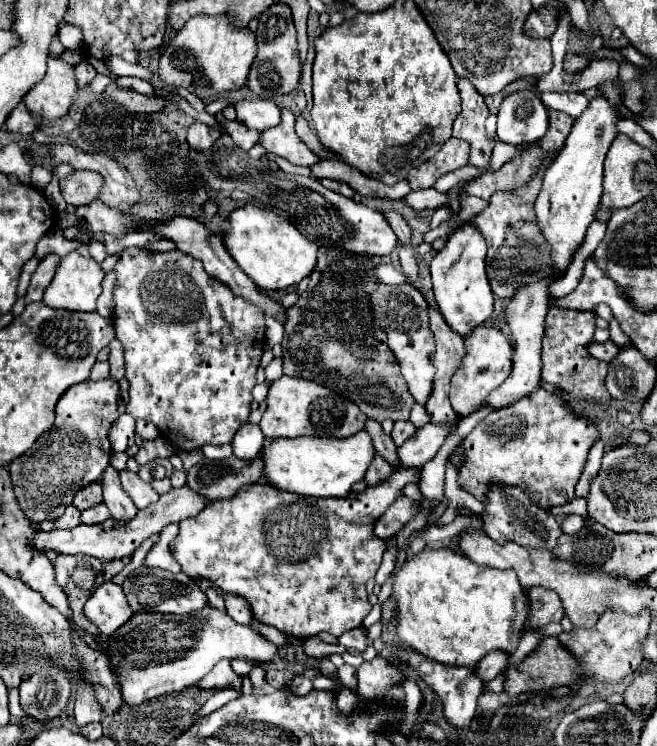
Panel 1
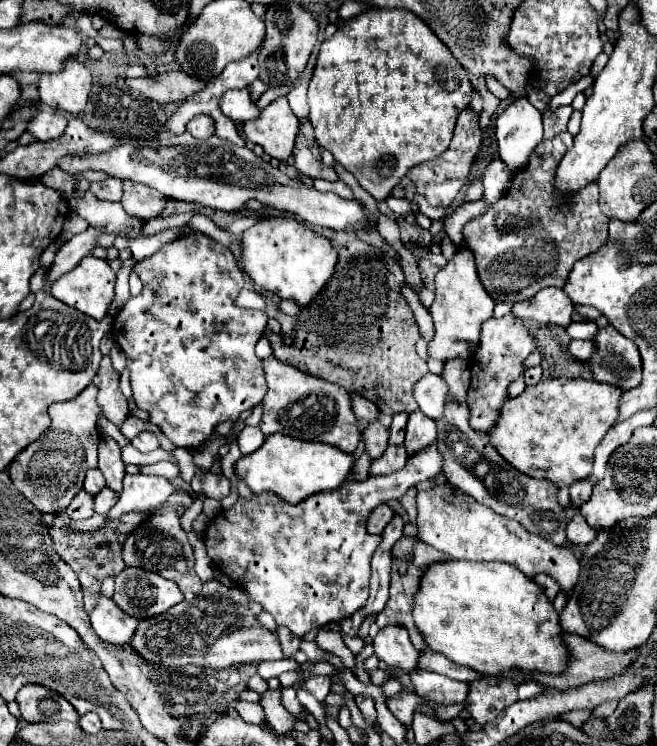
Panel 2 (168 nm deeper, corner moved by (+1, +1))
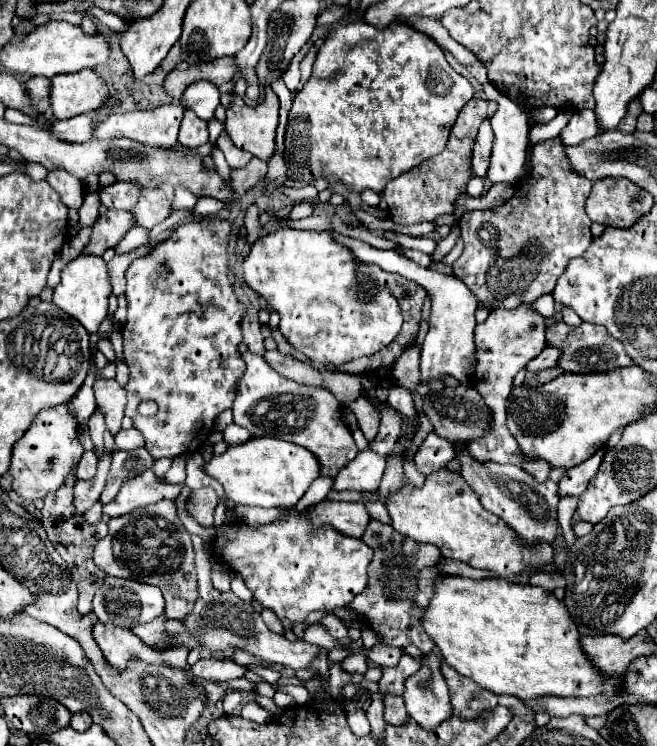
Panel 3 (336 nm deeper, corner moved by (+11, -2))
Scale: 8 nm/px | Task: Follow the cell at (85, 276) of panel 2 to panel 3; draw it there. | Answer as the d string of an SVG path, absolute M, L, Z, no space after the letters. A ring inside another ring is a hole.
M79 255L71 263L67 263L61 271L61 283L53 289L53 303L63 309L67 315L75 317L83 323L89 333L99 329L99 323L107 315L107 299L111 295L111 283L107 275L107 265L101 257Z

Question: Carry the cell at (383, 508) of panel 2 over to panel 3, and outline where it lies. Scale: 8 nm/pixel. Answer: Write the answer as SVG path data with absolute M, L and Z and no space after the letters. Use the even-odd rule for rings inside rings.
M321 501L315 507L309 507L311 521L315 525L331 525L337 531L359 537L369 525L369 511L363 503L345 503L345 501Z

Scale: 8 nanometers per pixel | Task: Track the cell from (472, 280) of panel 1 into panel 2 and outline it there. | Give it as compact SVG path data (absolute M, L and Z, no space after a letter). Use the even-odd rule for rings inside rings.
M459 248L453 260L435 274L435 302L429 308L435 322L435 336L429 342L429 356L441 362L453 358L471 360L479 346L481 324L493 316L493 306L495 302L479 284L475 258L467 252L467 248Z

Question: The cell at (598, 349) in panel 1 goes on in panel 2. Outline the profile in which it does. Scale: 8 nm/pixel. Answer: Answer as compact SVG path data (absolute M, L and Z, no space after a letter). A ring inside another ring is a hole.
M571 340L569 346L567 346L567 352L571 352L571 356L575 356L577 360L587 360L587 356L591 356L591 350L593 350L595 342L591 340Z

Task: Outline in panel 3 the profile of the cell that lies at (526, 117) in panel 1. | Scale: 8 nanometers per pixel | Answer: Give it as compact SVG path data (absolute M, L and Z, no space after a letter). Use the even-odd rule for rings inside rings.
M490 83L483 85L483 90L488 98L497 102L499 109L497 113L489 119L495 141L493 141L493 153L491 153L491 165L487 171L487 179L491 183L513 183L525 169L525 137L529 137L529 115L523 107L517 107L511 99L507 99Z

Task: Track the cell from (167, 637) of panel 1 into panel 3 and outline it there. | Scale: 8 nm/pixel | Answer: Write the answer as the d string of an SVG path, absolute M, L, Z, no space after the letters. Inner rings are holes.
M191 535L193 551L195 551L195 567L197 567L197 603L193 605L193 611L189 613L189 619L185 623L177 623L177 619L165 621L165 631L169 635L169 647L185 647L195 649L201 647L203 657L213 657L217 653L223 653L227 649L243 649L263 661L273 661L287 665L291 669L305 669L315 657L319 647L305 643L305 641L287 641L283 635L277 635L267 629L261 615L255 613L255 609L247 603L243 603L233 591L219 591L213 587L209 573L211 573L211 557L205 547L205 541L199 535Z

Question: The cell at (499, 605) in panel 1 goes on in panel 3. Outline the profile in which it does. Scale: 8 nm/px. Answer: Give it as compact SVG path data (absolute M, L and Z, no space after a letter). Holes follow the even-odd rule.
M441 575L435 579L433 583L433 597L429 601L429 605L423 611L421 617L421 627L423 631L433 639L441 659L445 663L449 663L455 671L459 671L461 675L473 679L477 685L481 685L483 689L491 691L491 693L499 693L499 695L515 695L519 699L533 699L533 697L541 697L541 695L557 695L557 697L591 697L591 695L599 695L599 693L607 693L613 695L613 691L617 691L617 679L619 677L605 677L601 675L597 669L593 669L593 665L589 663L589 659L583 655L581 647L579 647L579 631L577 625L573 623L573 619L569 617L565 605L561 601L555 599L553 593L541 589L541 587L533 587L533 585L523 585L523 583L515 583L509 579L501 579L501 577L489 577L489 579L469 579L469 577L457 577L457 575Z

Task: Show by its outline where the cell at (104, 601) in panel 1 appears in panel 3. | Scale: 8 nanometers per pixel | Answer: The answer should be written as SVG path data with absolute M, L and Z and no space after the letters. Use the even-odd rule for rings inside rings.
M97 621L93 627L93 637L101 647L105 659L117 669L123 669L131 657L139 657L153 665L161 663L165 657L165 651L155 651L153 647L145 645L133 631L121 629L113 623Z

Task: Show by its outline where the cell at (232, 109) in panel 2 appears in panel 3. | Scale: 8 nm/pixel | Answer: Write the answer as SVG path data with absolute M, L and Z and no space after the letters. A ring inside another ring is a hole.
M195 81L185 89L181 103L185 103L189 109L193 109L197 113L197 117L209 121L215 117L215 109L221 103L221 93L209 81Z

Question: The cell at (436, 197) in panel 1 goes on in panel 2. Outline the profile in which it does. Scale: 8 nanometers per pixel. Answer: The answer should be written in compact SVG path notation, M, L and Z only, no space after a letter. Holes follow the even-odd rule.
M387 198L387 206L395 212L395 214L409 214L409 212L413 212L413 210L417 210L415 208L415 204L411 204L411 200L399 200L399 198Z

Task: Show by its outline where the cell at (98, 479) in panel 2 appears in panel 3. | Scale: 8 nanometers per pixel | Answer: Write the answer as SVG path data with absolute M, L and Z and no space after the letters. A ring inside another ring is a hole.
M85 451L77 469L75 469L75 475L77 475L77 479L85 481L85 479L93 479L95 471L97 471L97 457L93 451Z

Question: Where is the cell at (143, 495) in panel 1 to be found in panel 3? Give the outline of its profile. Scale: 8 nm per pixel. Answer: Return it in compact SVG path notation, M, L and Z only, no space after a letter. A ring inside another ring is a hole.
M143 471L133 479L125 479L117 497L103 507L103 513L109 517L127 515L137 507L145 507L161 499L175 499L179 493L181 485L163 483L153 471Z

